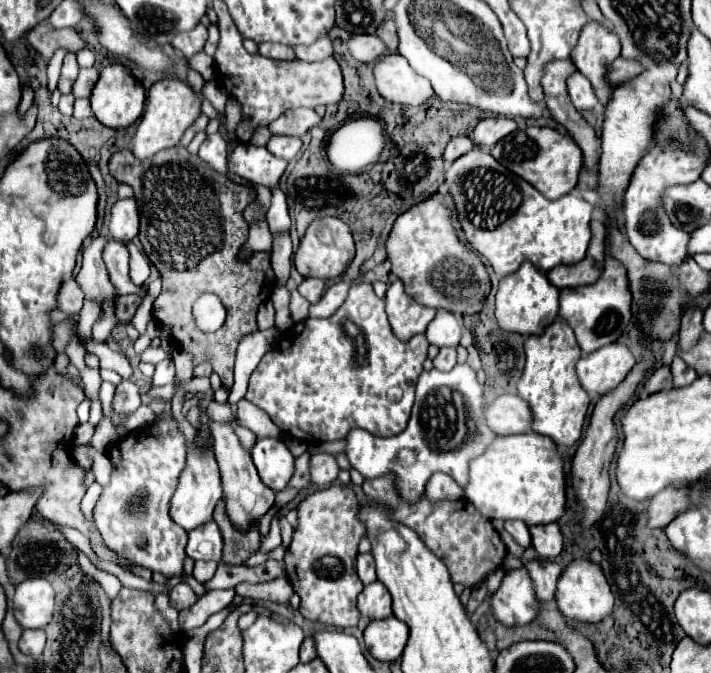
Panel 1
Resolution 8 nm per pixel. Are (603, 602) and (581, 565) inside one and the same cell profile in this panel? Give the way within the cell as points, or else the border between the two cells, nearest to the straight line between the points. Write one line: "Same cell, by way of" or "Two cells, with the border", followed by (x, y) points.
Same cell, by way of (586, 584)

